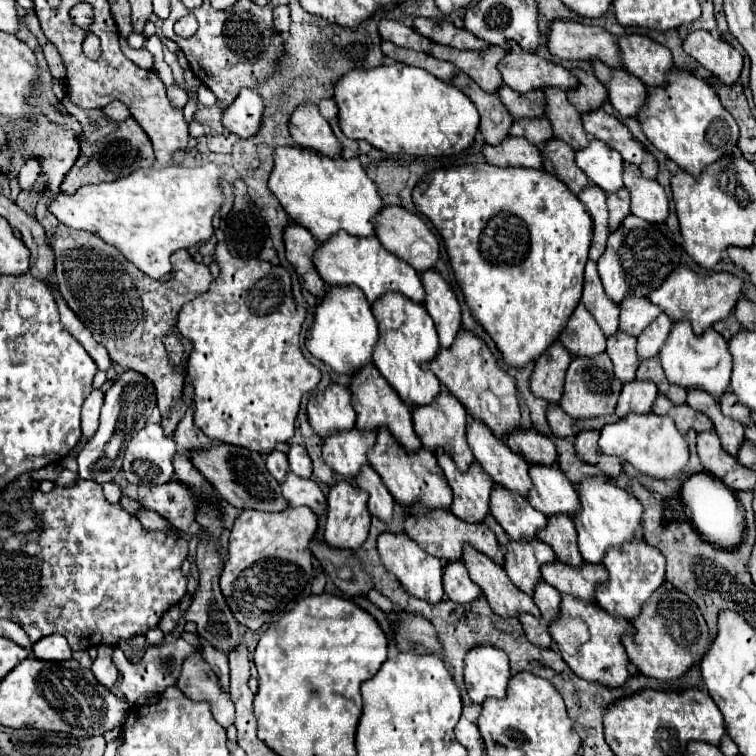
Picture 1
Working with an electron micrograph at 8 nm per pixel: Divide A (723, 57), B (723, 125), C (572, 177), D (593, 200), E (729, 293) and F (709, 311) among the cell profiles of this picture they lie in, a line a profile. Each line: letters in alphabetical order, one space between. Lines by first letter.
A
B
C
D
E F

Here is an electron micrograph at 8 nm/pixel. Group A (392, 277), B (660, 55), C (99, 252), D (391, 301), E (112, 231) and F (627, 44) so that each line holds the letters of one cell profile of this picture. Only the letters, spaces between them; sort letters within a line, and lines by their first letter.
A
B F
C
D
E

